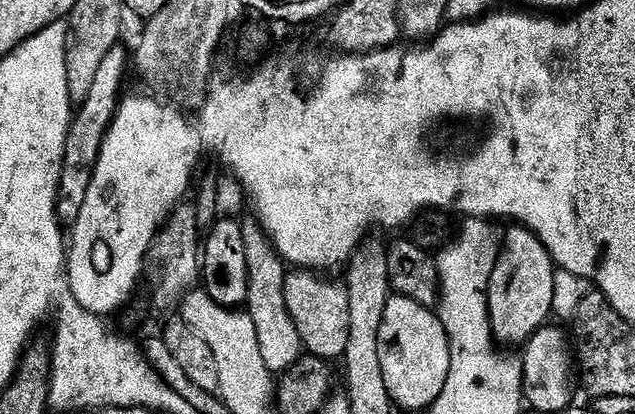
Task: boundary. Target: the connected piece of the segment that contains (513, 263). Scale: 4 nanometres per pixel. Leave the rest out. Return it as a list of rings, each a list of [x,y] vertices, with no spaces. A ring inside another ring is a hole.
[[[513,224],[509,233],[505,232],[502,237],[498,263],[494,263],[494,271],[490,275],[490,283],[487,285],[488,290],[488,318],[492,335],[497,342],[504,347],[516,347],[512,345],[523,346],[529,341],[533,333],[546,325],[548,316],[552,313],[552,304],[556,301],[556,273],[558,266],[552,261],[550,251],[530,230],[523,225]]]

